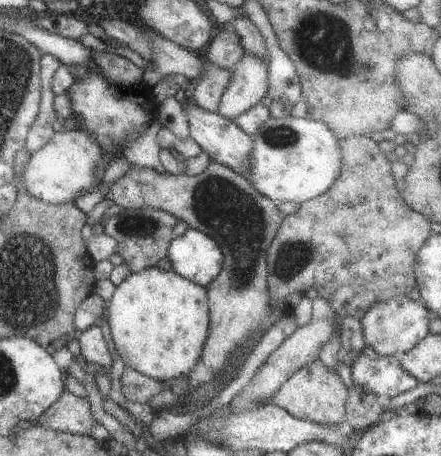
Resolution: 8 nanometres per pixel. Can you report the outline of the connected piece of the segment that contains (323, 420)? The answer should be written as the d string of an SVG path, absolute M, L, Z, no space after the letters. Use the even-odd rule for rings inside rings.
M320 360L310 362L294 372L272 396L270 400L289 412L292 416L316 422L316 424L343 424L346 416L348 390L337 372L330 370Z

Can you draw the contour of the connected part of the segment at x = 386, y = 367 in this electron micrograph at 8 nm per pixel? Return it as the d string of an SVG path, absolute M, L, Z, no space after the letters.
M360 355L351 367L353 384L366 388L382 400L392 399L414 388L419 380L402 368L399 358L398 355L380 358Z

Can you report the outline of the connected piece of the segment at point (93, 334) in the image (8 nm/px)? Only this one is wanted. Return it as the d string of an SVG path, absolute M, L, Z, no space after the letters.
M101 323L90 325L84 332L77 335L77 339L80 344L78 359L86 366L94 365L101 370L112 366L112 354L110 354L108 344L102 335Z

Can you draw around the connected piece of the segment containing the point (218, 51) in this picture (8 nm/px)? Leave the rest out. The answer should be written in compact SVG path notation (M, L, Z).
M230 27L225 28L211 39L204 51L207 52L205 53L206 62L222 70L230 70L230 67L235 66L245 52L238 36Z

